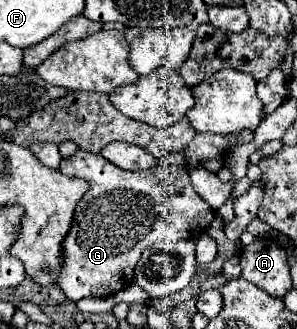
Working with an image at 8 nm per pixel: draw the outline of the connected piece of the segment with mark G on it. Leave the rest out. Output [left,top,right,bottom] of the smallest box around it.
[58,149,214,301]

